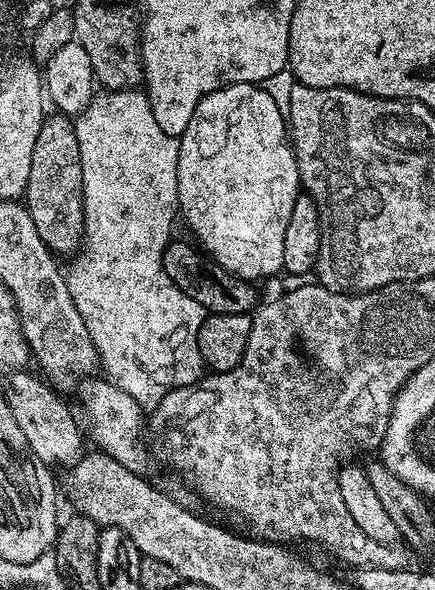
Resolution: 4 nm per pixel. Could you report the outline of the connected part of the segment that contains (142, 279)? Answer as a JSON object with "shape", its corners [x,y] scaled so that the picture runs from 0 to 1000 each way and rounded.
{"shape":[[[241,151],[228,153],[218,159],[189,190],[179,192],[175,200],[168,203],[170,222],[175,229],[175,239],[184,246],[184,280],[189,281],[189,353],[198,363],[198,390],[193,393],[193,403],[184,424],[168,434],[161,459],[149,461],[152,481],[156,483],[156,497],[166,497],[166,510],[175,517],[175,524],[184,531],[184,537],[193,537],[198,546],[198,556],[207,566],[207,576],[216,581],[216,590],[225,593],[225,614],[232,627],[239,631],[241,641],[251,642],[255,649],[264,649],[276,659],[285,659],[285,666],[294,666],[313,678],[313,681],[336,686],[340,680],[361,680],[382,668],[384,663],[395,663],[405,656],[434,656],[455,647],[457,642],[467,641],[469,636],[469,617],[464,614],[464,600],[455,590],[455,566],[460,564],[460,551],[474,542],[478,529],[469,525],[457,514],[441,510],[441,503],[432,503],[416,490],[402,483],[377,463],[377,449],[372,447],[372,429],[382,417],[391,414],[395,403],[395,393],[391,393],[391,383],[400,378],[400,364],[405,371],[405,359],[409,358],[409,302],[405,300],[405,286],[409,285],[409,236],[398,229],[377,225],[377,219],[368,219],[366,208],[359,205],[359,198],[349,192],[345,183],[345,166],[336,161],[333,153],[326,151],[301,151],[297,154],[246,154]]]}

